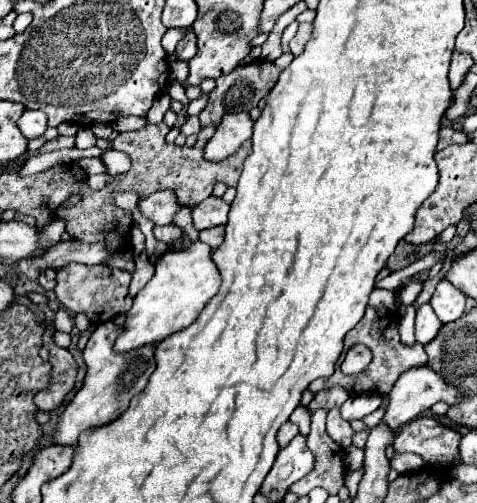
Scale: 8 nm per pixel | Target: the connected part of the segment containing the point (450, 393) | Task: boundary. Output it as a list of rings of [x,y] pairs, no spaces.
[[[429,367],[409,369],[409,371],[405,371],[397,379],[397,383],[393,385],[393,389],[389,391],[389,403],[385,407],[383,423],[391,431],[397,431],[401,425],[405,425],[405,423],[413,421],[415,417],[419,417],[423,411],[427,411],[437,401],[445,401],[449,405],[457,405],[457,401],[461,401],[461,391],[459,389],[451,389],[451,385],[447,385],[441,377],[437,377],[437,373],[433,373]]]

